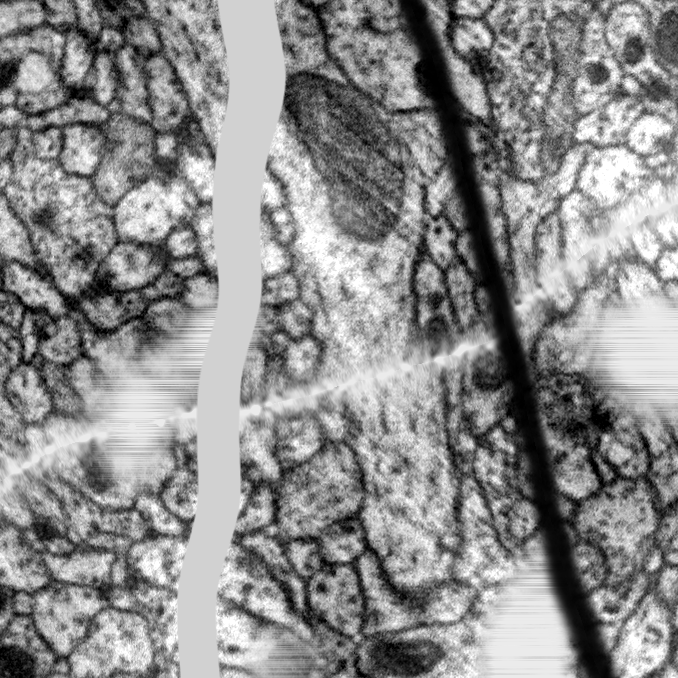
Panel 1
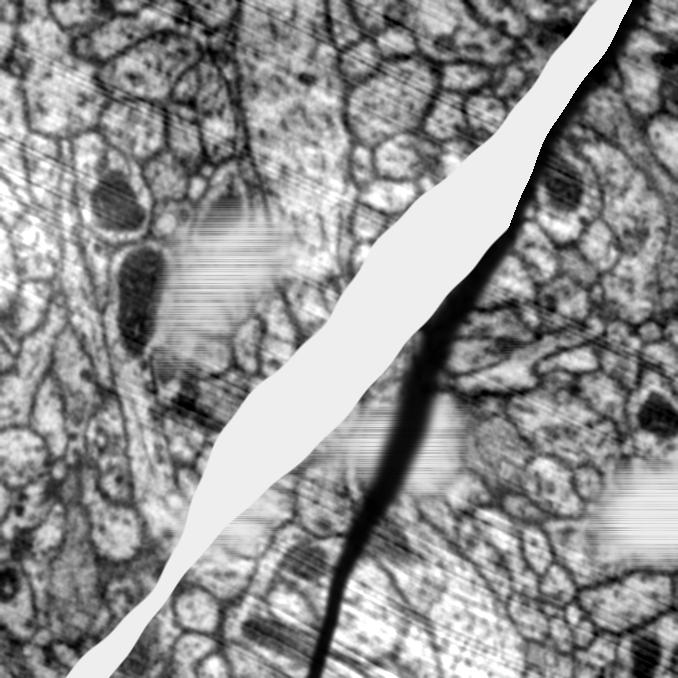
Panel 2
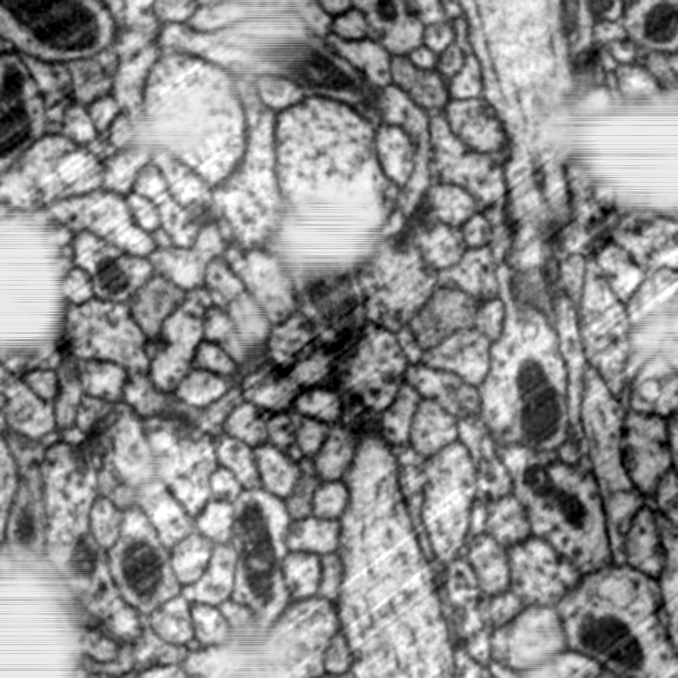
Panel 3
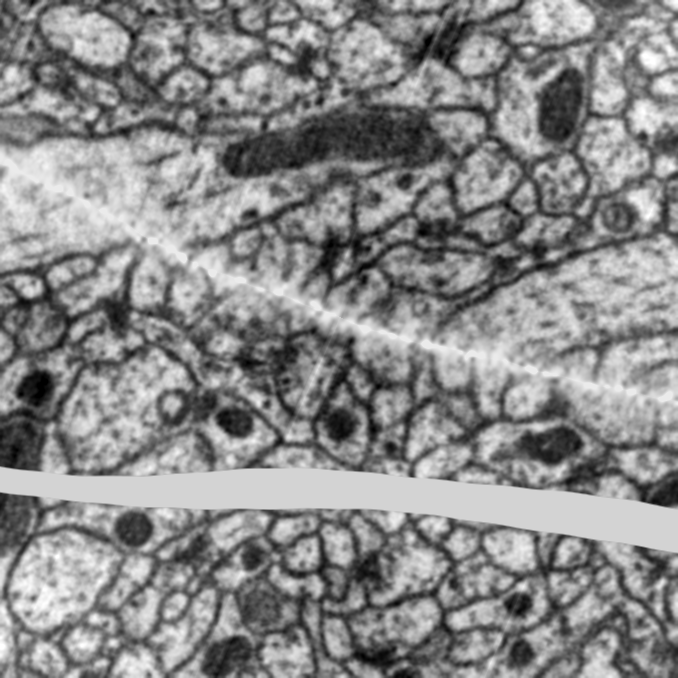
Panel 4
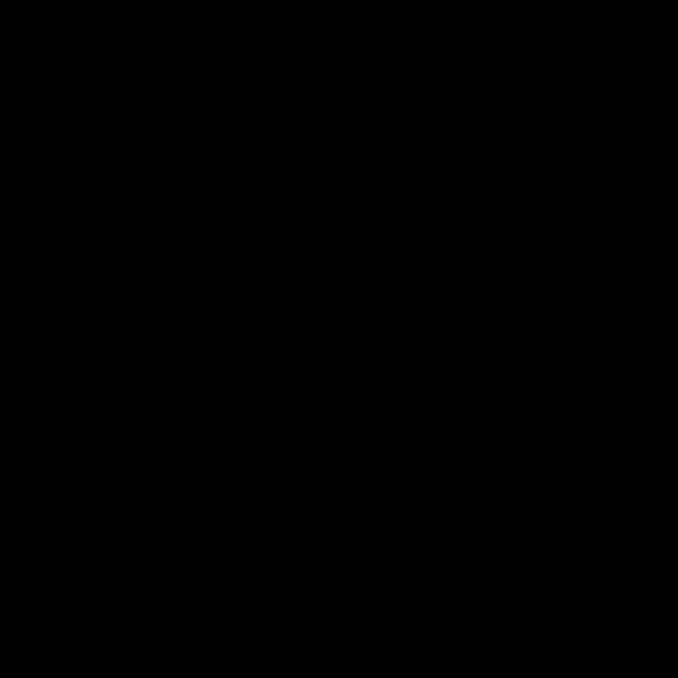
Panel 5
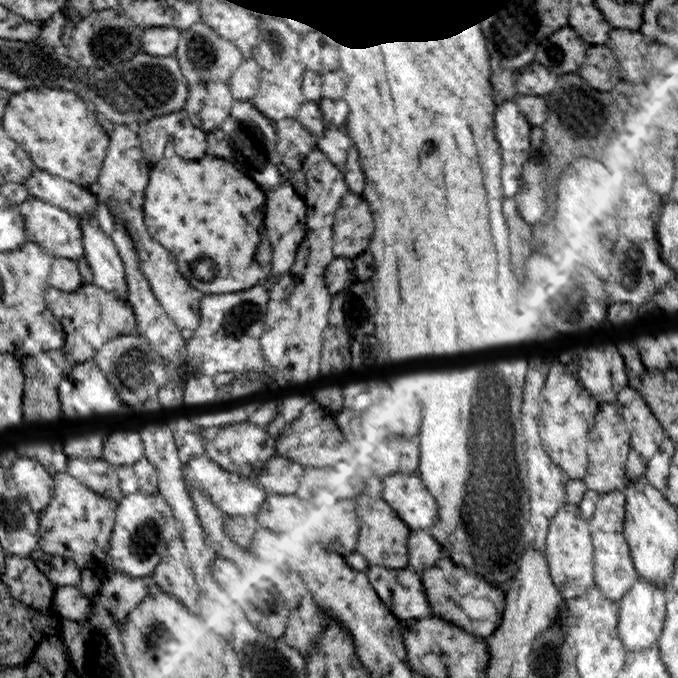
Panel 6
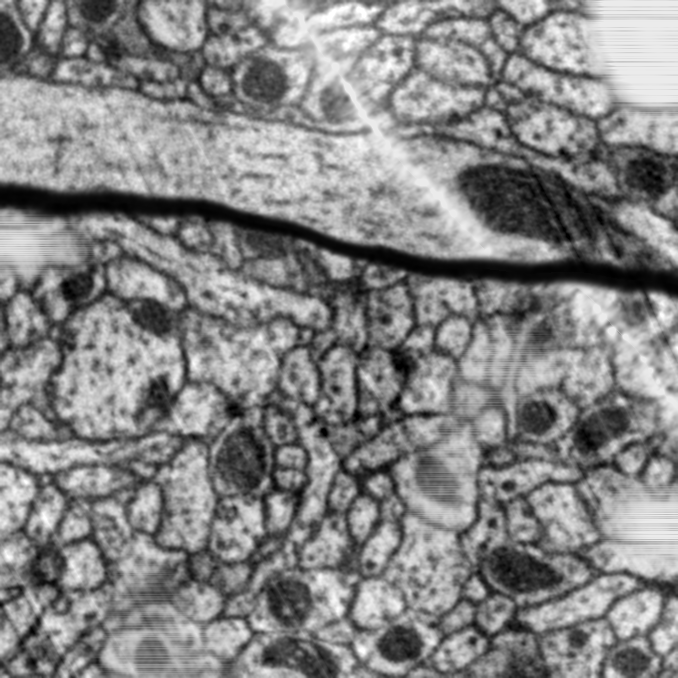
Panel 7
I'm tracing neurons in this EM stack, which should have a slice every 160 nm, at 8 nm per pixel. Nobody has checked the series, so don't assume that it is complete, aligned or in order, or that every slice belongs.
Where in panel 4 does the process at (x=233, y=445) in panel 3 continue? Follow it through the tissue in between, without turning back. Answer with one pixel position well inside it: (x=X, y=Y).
(x=442, y=461)

